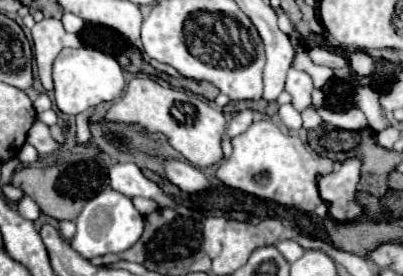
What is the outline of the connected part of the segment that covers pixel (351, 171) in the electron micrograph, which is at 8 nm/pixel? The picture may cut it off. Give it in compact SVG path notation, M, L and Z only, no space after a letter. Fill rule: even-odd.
M358 160L340 164L338 172L318 180L320 196L328 204L328 214L338 222L352 222L362 216L362 204L356 200L356 184L360 178Z

